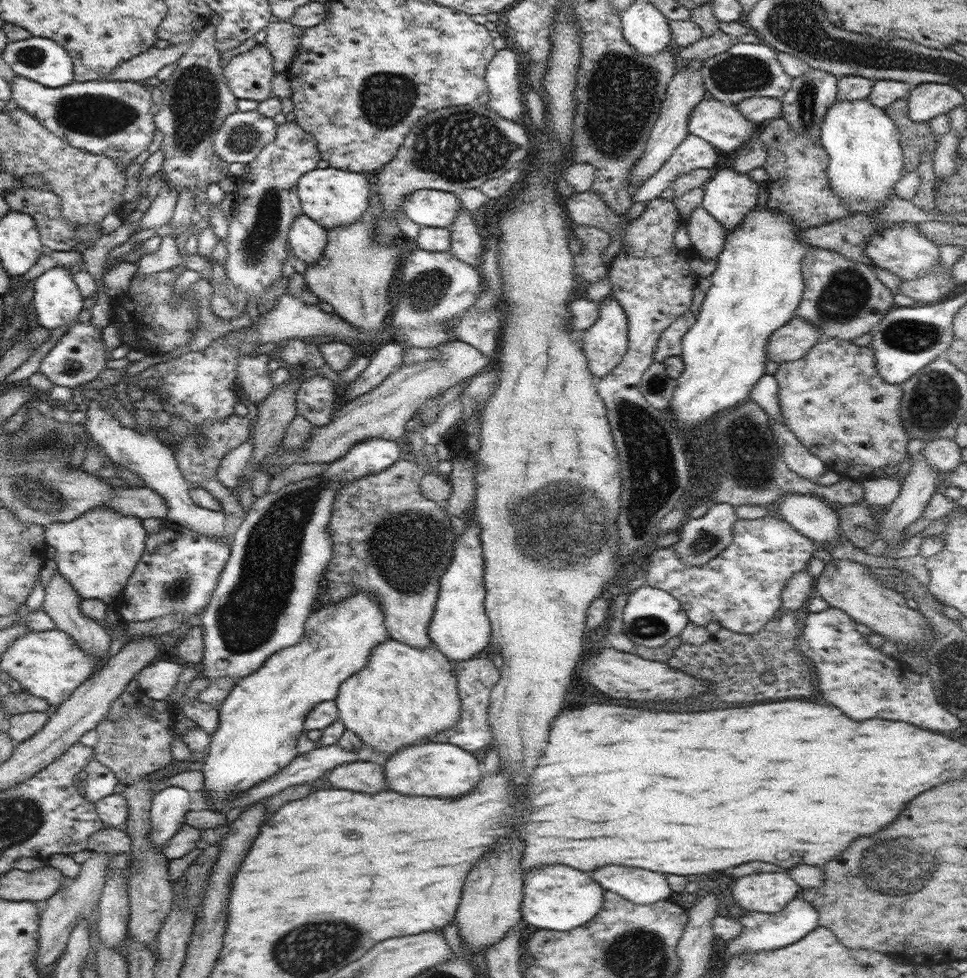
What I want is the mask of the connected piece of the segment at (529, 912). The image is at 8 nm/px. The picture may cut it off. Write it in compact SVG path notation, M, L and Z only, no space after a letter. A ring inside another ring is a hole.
M546 866L530 870L524 878L524 902L522 916L528 924L548 931L571 931L576 926L592 920L604 906L604 888L586 872L570 866Z

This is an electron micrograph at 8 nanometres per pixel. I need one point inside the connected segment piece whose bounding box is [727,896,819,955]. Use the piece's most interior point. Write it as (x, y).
(760, 931)

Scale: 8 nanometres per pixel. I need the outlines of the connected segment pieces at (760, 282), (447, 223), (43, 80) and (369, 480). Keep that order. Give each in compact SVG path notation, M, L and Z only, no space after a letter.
M757 206L734 229L727 230L724 249L718 256L716 269L711 274L712 285L702 301L696 324L682 337L681 352L683 373L677 378L677 386L667 413L680 422L683 428L700 426L706 418L718 411L734 407L750 396L751 389L765 376L766 345L772 332L780 329L795 316L800 305L804 283L801 266L811 246L800 239L803 230L794 225L792 217L768 206Z
M422 190L406 197L402 211L420 227L450 228L463 206L458 194Z
M31 35L22 40L9 41L1 57L18 76L24 76L50 88L60 88L74 81L72 58L54 40Z
M398 459L385 471L362 476L338 492L328 522L332 560L324 572L323 581L325 599L333 604L344 603L359 593L373 597L381 607L384 625L390 637L421 650L433 644L427 629L435 612L441 576L447 572L454 558L457 540L450 517L438 502L426 498L420 490L425 473L417 462Z

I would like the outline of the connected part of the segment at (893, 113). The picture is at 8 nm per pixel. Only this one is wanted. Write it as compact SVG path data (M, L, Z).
M908 97L902 98L885 108L885 114L899 131L905 174L917 170L922 153L927 152L931 156L936 151L939 140L938 135L931 134L928 123L916 123L907 116L907 102Z

